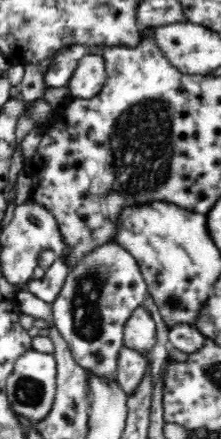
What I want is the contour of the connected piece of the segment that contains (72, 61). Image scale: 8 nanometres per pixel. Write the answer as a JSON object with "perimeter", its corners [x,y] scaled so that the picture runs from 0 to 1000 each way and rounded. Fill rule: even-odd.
{"perimeter":[[[326,103],[308,112],[281,112],[244,125],[231,146],[199,169],[199,185],[213,198],[299,196],[330,157],[353,148],[353,137],[398,121],[385,103]]]}

